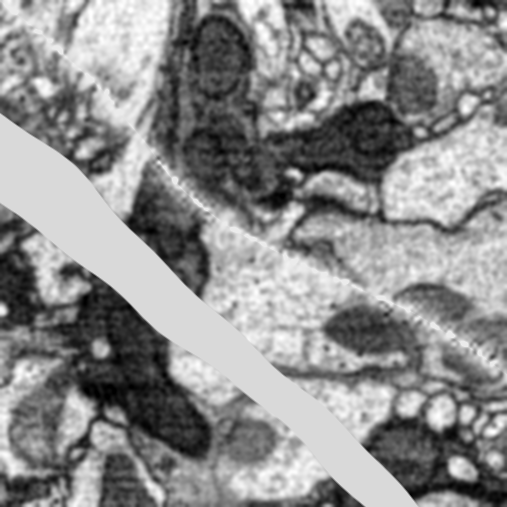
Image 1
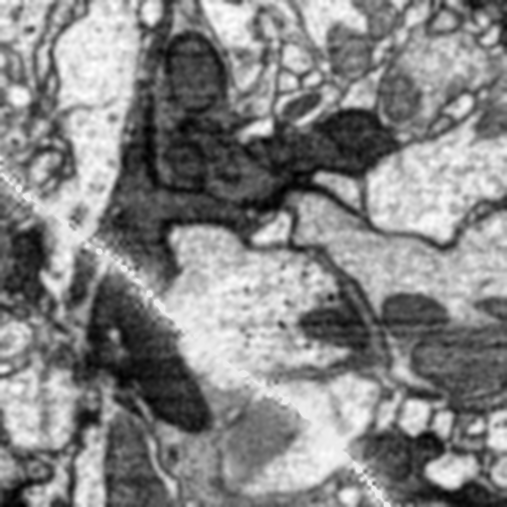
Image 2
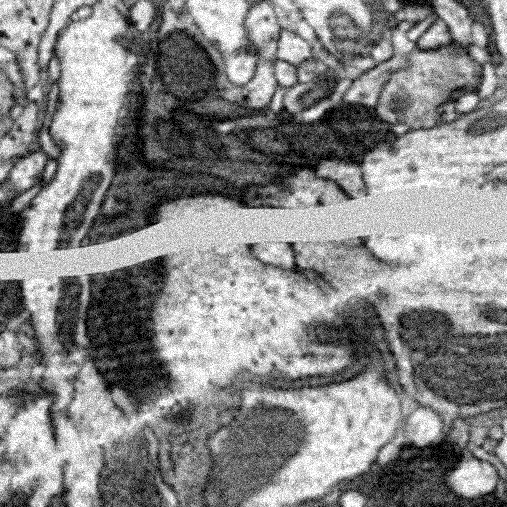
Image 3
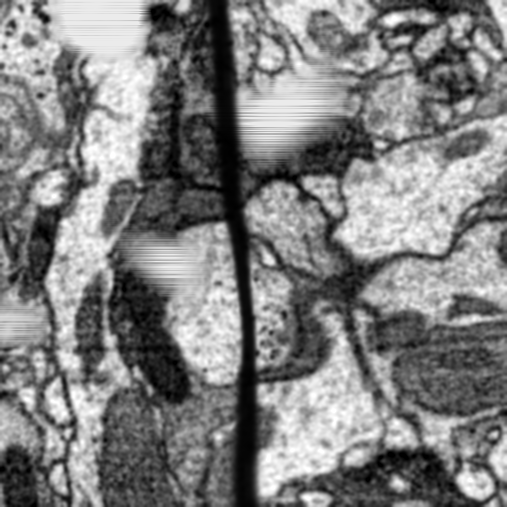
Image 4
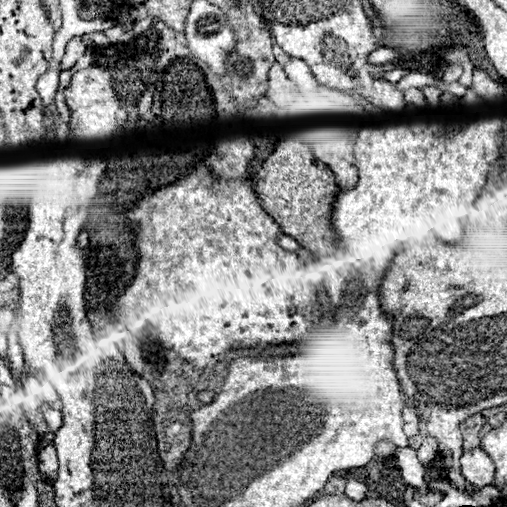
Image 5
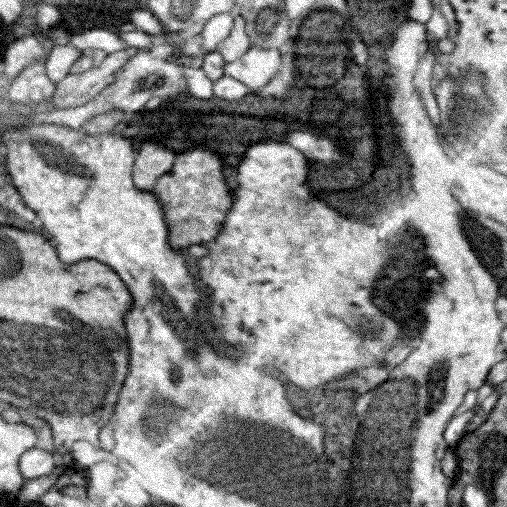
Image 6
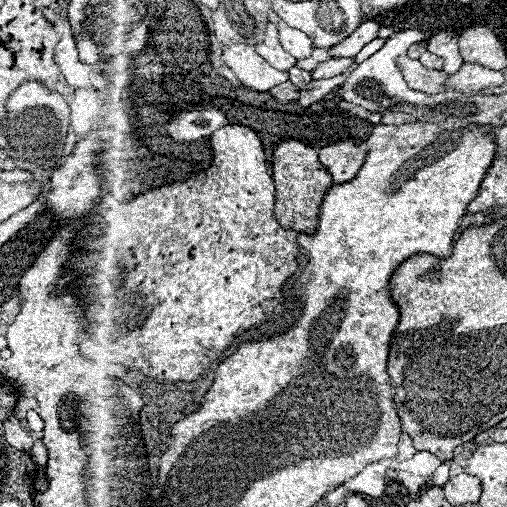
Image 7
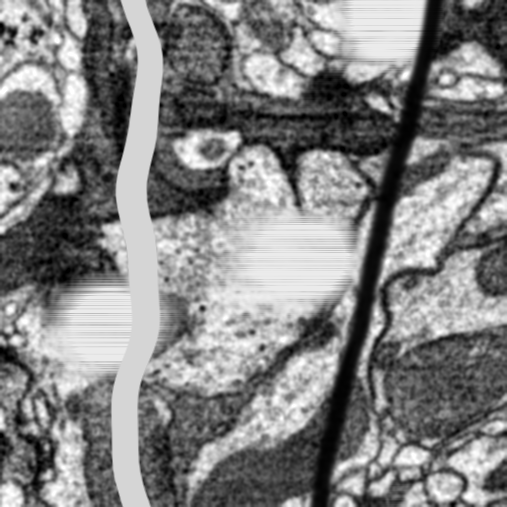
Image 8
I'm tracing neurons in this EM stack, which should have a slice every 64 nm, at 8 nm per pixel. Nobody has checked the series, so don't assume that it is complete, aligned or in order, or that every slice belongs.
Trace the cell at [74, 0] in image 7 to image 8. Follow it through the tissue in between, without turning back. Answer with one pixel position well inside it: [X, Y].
[78, 22]

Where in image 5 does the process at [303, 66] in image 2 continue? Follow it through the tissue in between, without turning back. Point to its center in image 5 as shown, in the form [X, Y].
[281, 91]

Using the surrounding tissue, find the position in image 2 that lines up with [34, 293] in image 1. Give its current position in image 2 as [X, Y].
[52, 274]

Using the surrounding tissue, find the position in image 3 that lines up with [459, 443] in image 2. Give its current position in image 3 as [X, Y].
[476, 449]

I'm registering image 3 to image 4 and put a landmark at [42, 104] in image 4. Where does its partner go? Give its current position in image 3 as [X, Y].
[22, 81]

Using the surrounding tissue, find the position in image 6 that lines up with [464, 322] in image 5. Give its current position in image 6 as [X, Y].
[57, 329]

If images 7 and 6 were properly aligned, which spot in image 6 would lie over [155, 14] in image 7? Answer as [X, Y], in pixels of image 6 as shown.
[346, 21]

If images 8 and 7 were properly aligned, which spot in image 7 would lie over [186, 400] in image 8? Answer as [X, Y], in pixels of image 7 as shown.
[148, 387]

